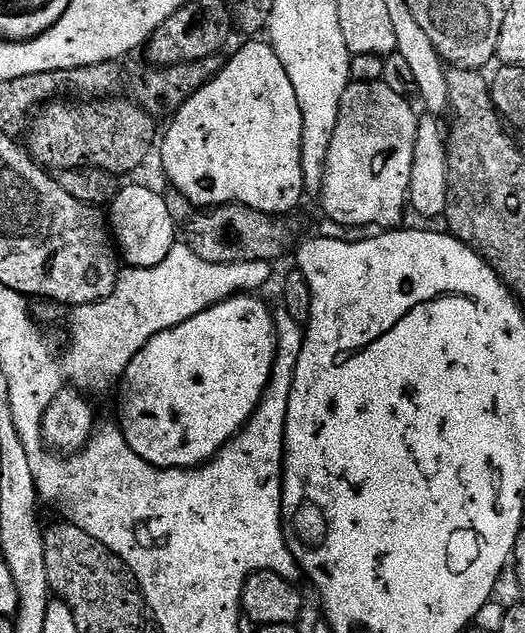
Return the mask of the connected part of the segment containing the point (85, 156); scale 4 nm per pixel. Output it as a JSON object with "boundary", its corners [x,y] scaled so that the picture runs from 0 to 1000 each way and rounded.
{"boundary":[[[112,156],[101,163],[90,164],[63,186],[61,196],[53,204],[53,218],[57,216],[57,229],[53,227],[53,240],[82,267],[90,270],[116,270],[122,267],[152,267],[166,261],[173,267],[194,267],[200,273],[213,273],[230,276],[230,273],[248,273],[253,267],[263,267],[278,254],[278,246],[286,242],[286,234],[295,234],[297,216],[293,223],[293,197],[297,197],[295,186],[284,185],[280,179],[253,160],[246,156],[196,156],[192,160],[175,160],[170,163],[128,163],[124,158]]]}

